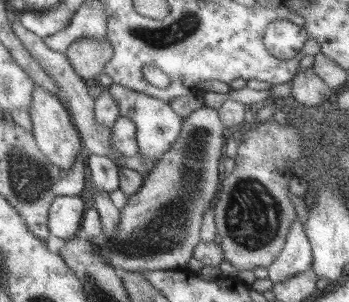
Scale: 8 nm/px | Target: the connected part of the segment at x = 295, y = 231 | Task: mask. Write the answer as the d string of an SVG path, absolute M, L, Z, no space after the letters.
M297 218L283 251L277 256L275 263L267 268L267 277L273 284L279 283L285 278L289 279L295 274L311 270L312 263L312 245L305 235L304 225Z

